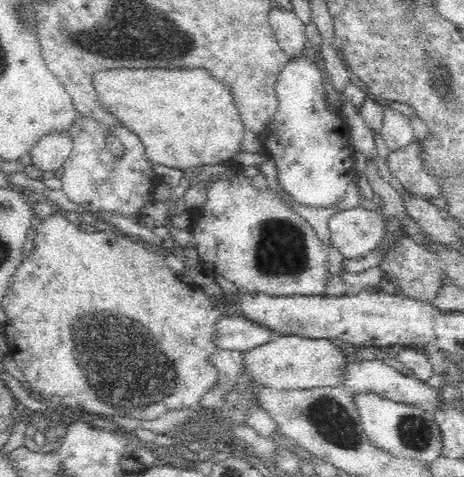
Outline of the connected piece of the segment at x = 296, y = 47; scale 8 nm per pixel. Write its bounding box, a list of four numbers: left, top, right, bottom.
[268,5,308,61]

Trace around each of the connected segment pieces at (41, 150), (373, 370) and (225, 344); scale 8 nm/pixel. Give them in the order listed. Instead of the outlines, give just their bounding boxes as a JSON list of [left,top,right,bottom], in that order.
[[29,132,72,172],[341,359,443,413],[214,313,272,353]]

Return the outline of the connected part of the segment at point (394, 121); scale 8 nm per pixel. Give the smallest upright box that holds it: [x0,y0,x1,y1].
[380,106,417,152]

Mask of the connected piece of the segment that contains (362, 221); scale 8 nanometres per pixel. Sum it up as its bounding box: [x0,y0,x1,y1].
[329,204,387,258]

